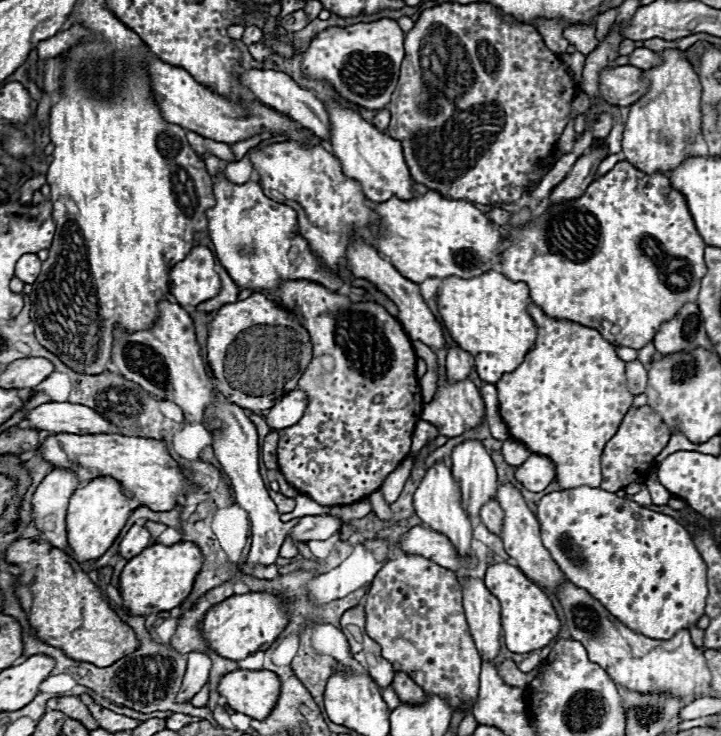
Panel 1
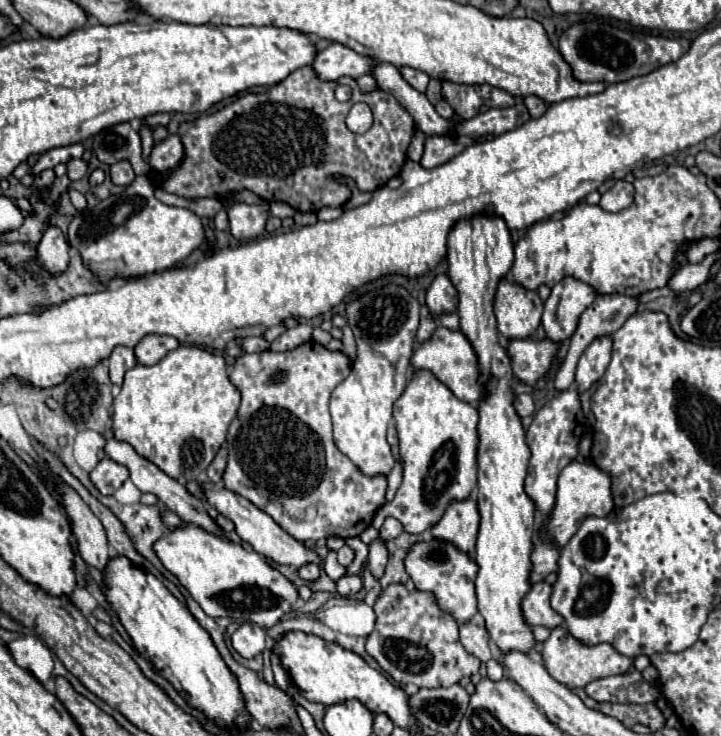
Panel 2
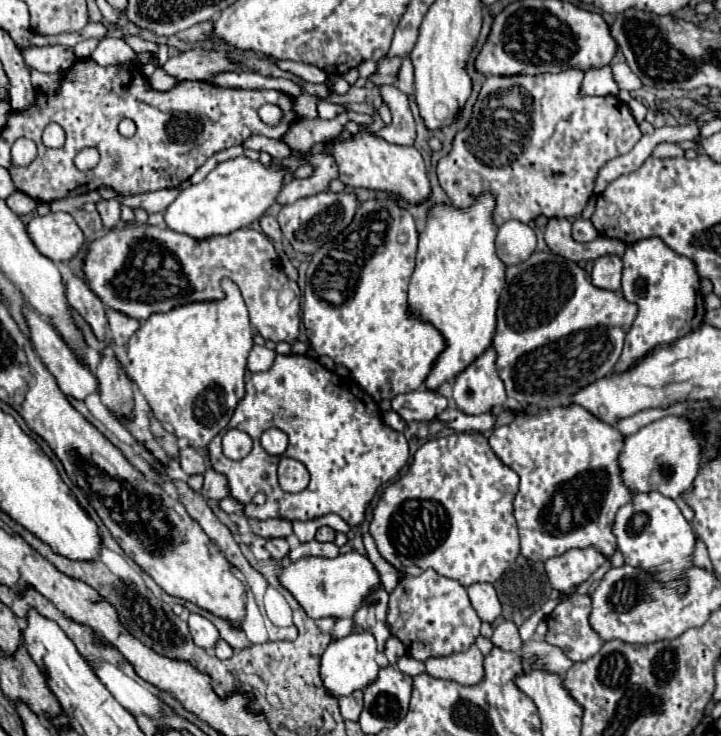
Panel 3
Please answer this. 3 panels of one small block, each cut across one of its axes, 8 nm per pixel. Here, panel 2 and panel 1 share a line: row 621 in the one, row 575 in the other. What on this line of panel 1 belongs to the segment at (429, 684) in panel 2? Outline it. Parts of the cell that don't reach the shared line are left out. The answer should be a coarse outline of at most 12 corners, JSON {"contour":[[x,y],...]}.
{"contour":[[384,562],[366,632],[396,672],[454,710],[480,656],[452,570]]}

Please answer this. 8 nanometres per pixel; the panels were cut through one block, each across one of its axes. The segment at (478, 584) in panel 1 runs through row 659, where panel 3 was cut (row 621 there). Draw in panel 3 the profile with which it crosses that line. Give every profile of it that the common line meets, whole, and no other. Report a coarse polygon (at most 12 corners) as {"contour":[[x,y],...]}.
{"contour":[[492,584],[468,586],[482,622],[494,624],[502,606]]}

